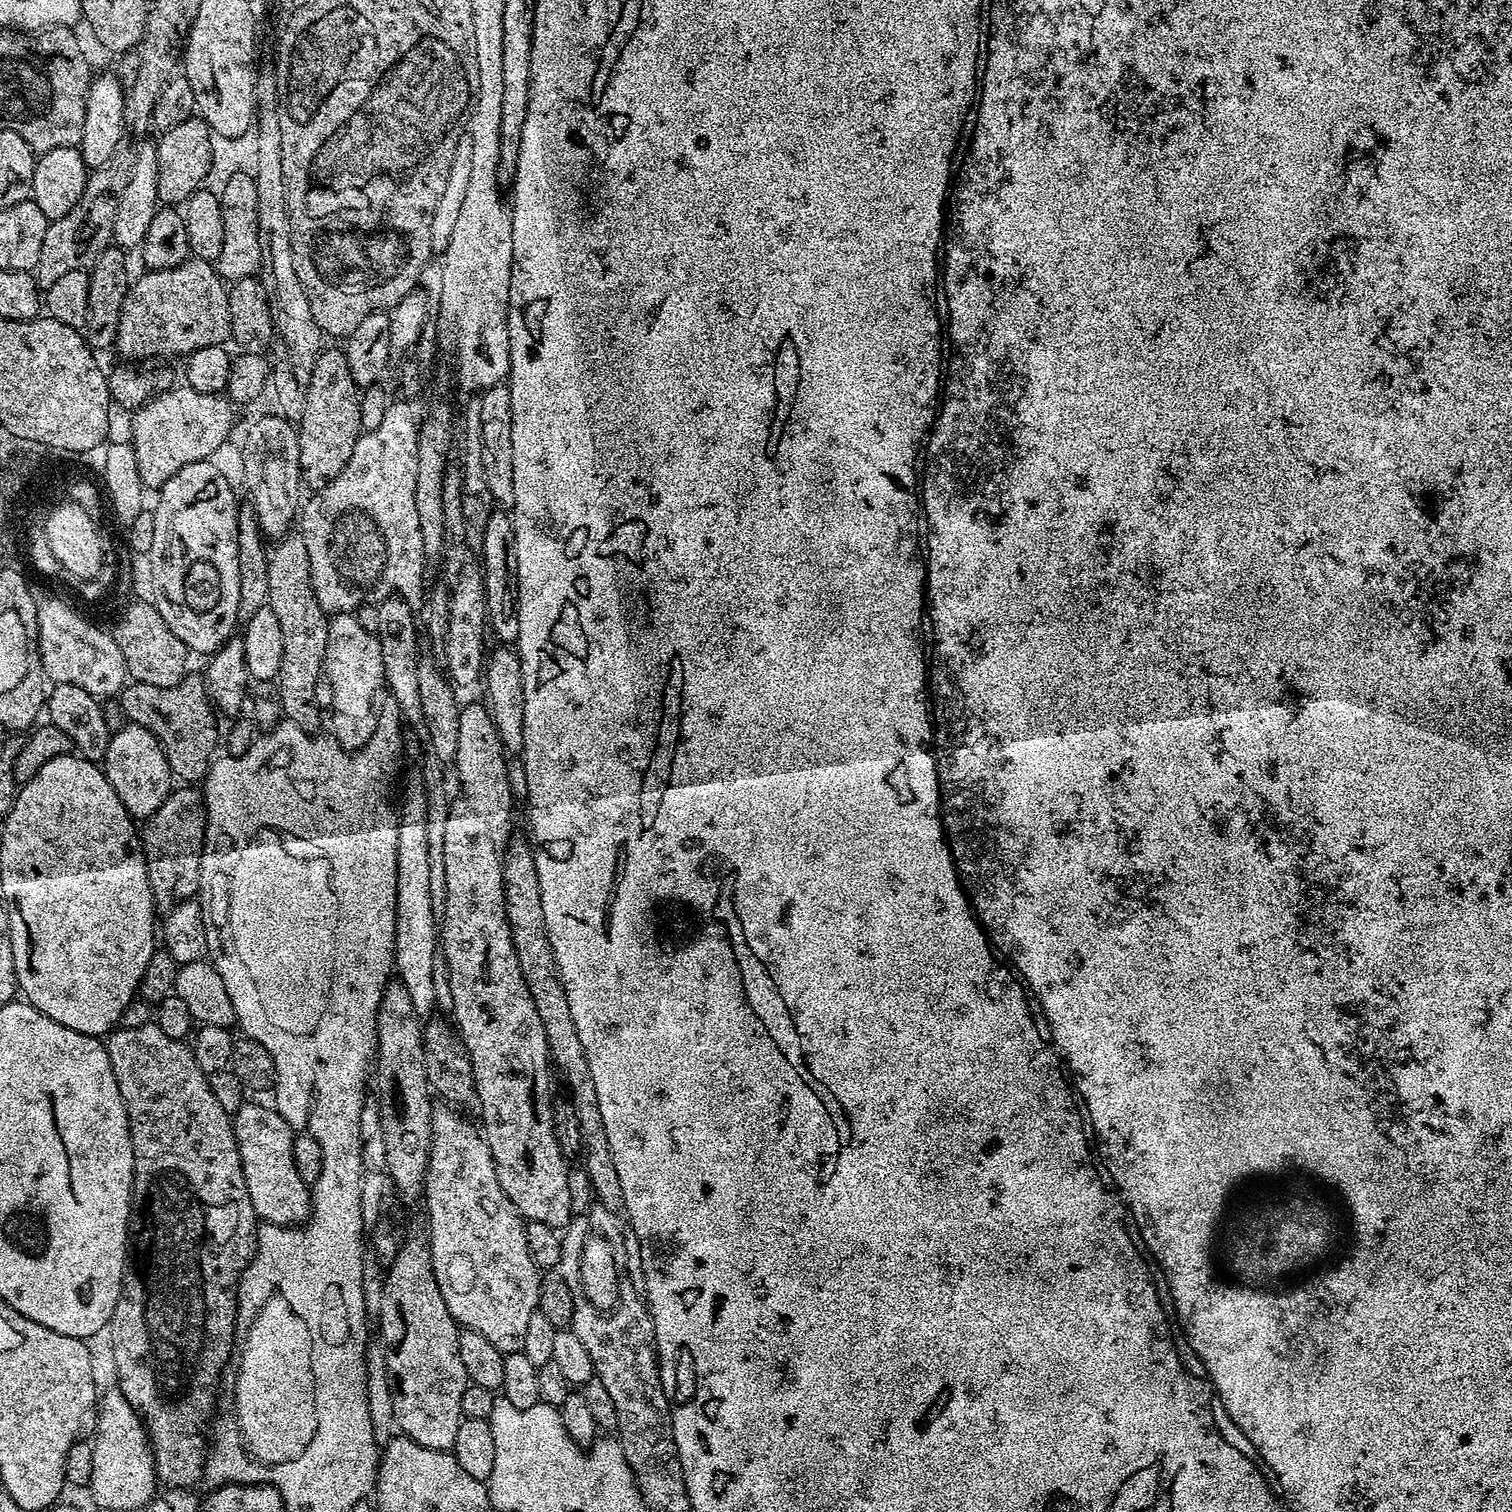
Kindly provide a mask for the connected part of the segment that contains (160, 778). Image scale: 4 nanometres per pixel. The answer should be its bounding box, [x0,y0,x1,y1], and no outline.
[102,722,174,818]

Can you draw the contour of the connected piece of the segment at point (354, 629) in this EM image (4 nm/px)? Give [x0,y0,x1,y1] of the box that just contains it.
[323,612,383,751]

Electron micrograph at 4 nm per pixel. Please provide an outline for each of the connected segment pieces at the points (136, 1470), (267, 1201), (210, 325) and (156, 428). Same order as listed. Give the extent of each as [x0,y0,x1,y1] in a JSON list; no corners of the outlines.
[[91,1390,158,1510],[232,1102,312,1226],[114,258,232,362],[130,384,237,490]]

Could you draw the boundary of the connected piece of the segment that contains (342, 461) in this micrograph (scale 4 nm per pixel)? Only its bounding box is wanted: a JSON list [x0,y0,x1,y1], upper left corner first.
[298,347,362,486]

